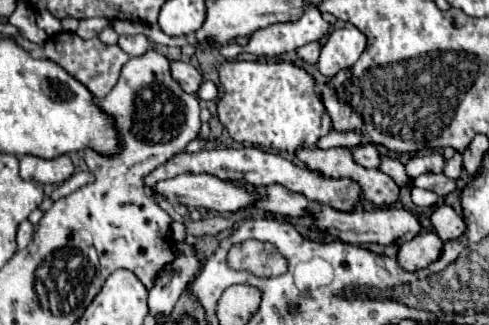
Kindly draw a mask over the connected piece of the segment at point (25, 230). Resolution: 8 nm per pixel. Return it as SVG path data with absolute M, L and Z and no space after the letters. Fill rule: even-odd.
M24 220L24 222L18 226L18 236L16 236L18 250L24 250L24 248L28 246L28 242L30 242L30 238L32 238L32 230L34 230L34 226L32 226L28 220Z

